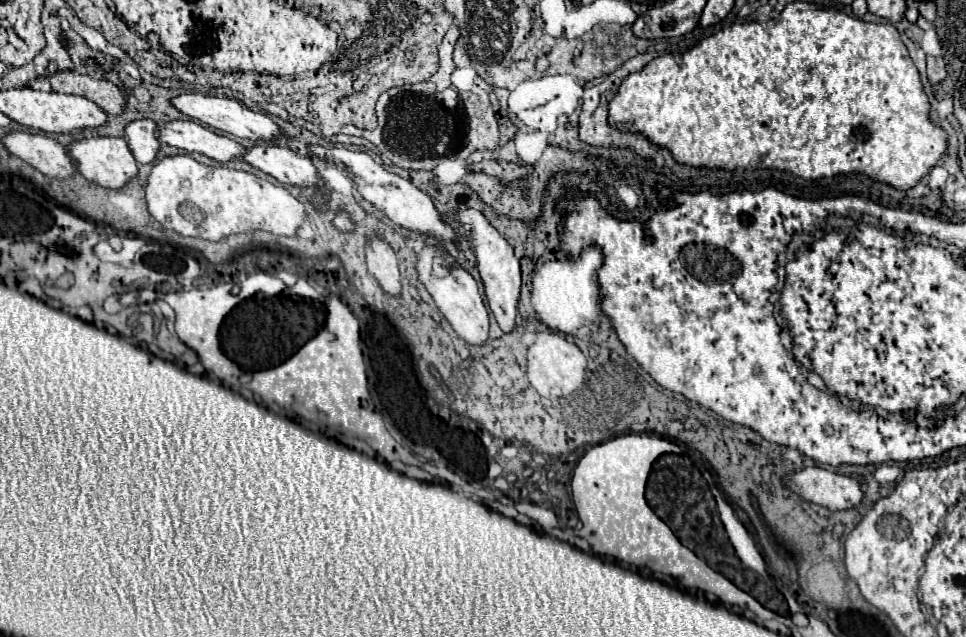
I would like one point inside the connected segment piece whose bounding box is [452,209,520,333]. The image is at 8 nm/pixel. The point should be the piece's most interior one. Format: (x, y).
(500, 271)

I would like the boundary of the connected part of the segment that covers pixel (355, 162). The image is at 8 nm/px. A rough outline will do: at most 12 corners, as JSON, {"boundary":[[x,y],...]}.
{"boundary":[[312,147],[348,167],[358,193],[396,225],[454,241],[430,197],[370,155]]}

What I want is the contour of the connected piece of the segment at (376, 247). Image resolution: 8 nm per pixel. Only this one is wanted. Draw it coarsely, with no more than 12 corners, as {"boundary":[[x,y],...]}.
{"boundary":[[382,237],[368,239],[368,271],[390,295],[400,293],[396,253]]}

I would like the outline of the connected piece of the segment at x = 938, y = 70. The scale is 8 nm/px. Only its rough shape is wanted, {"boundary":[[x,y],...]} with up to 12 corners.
{"boundary":[[926,57],[932,85],[946,79],[942,57]]}

